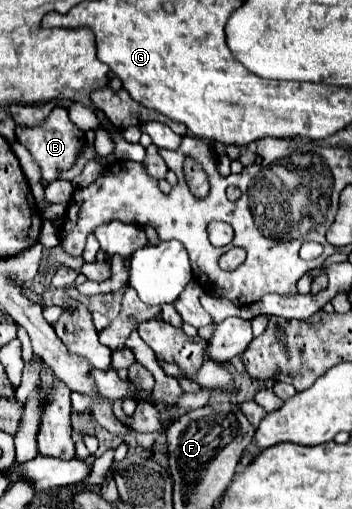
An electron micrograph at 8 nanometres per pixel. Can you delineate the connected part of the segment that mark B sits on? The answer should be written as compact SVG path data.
M55 106L51 110L51 114L47 116L47 120L43 122L43 126L35 126L35 128L27 128L27 126L17 126L17 140L21 144L25 144L29 148L29 152L33 154L33 158L37 160L37 164L41 166L43 178L51 180L51 176L59 176L59 172L69 170L75 164L75 158L79 154L79 150L83 148L85 136L83 132L71 122L67 108L63 106Z

